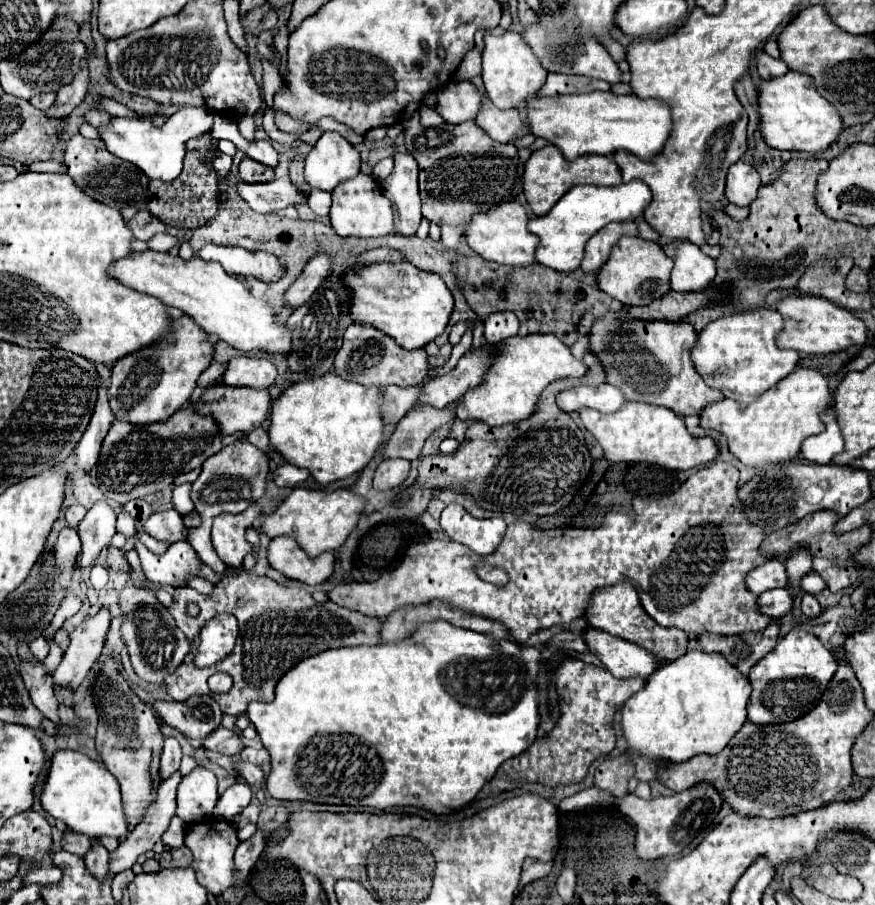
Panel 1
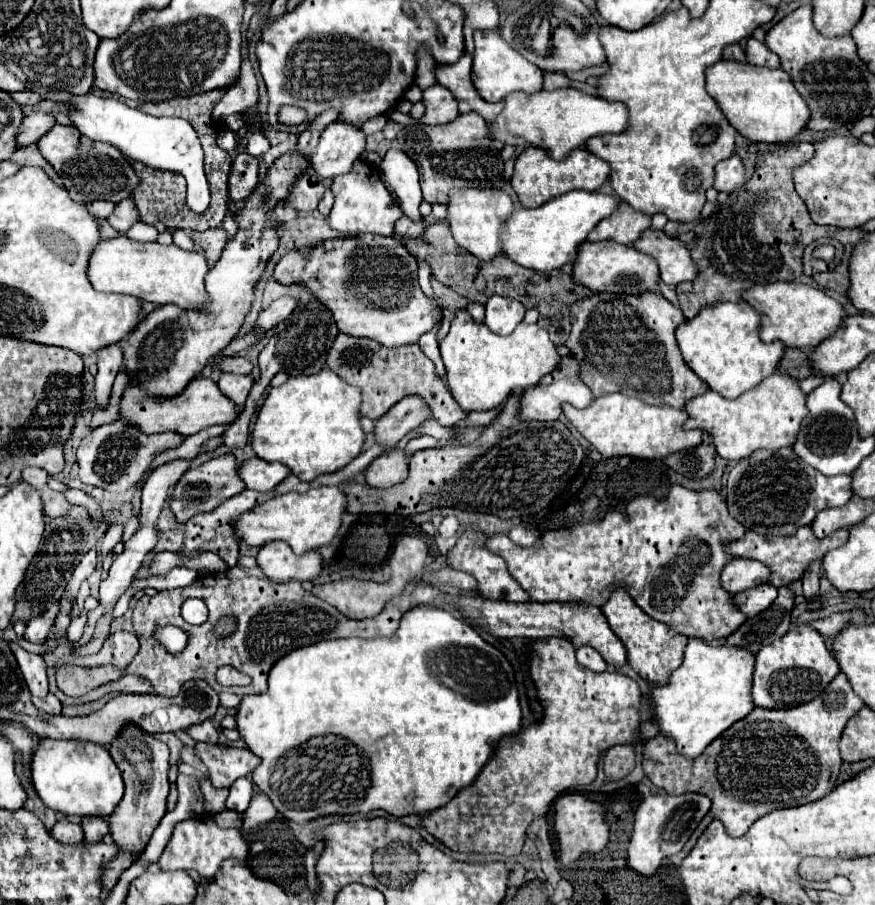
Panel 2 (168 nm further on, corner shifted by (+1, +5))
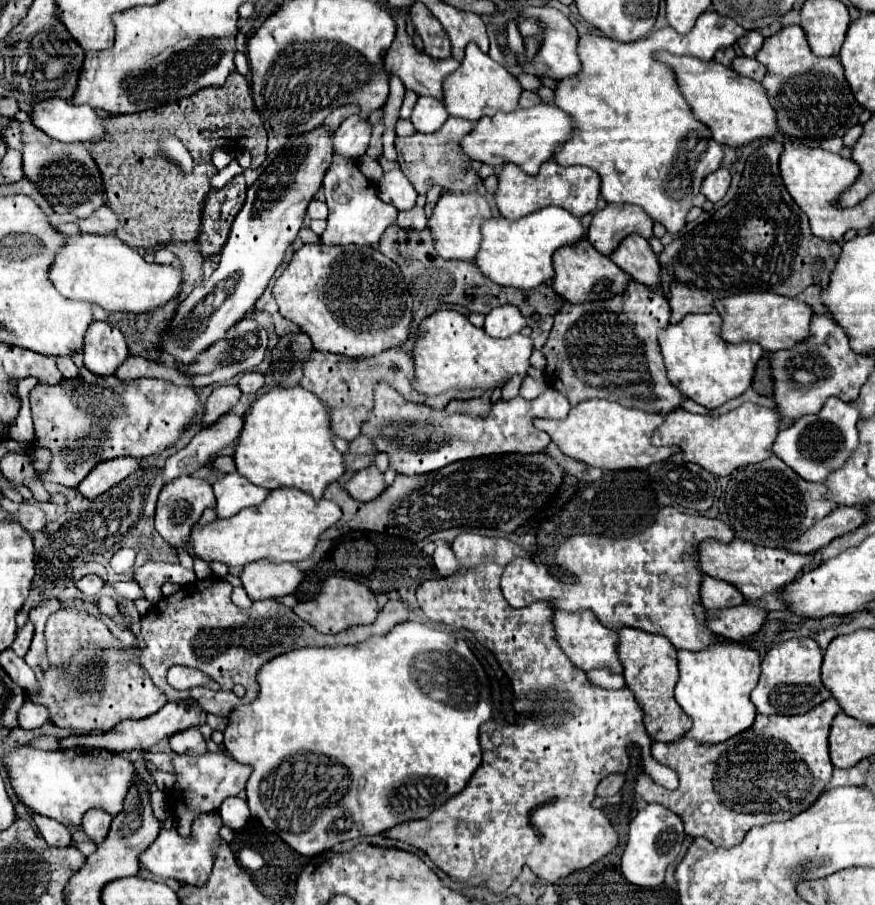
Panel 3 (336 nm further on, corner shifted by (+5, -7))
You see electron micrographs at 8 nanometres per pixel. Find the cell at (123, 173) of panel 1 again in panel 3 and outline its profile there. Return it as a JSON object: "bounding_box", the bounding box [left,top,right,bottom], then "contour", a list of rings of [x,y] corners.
{"bounding_box":[1,123,105,217],"contour":[[[11,123],[7,129],[1,129],[7,145],[23,153],[23,171],[39,187],[39,191],[53,205],[55,213],[73,213],[77,217],[89,217],[95,209],[105,205],[105,189],[99,167],[95,165],[91,153],[83,143],[69,145],[53,141],[41,129],[35,129],[33,123]]]}

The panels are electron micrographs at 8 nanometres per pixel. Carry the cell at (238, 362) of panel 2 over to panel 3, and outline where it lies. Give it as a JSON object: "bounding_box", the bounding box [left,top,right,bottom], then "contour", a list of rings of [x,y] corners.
{"bounding_box":[239,371,265,393],"contour":[[[249,371],[249,373],[243,373],[243,375],[241,375],[241,379],[239,379],[239,389],[241,389],[243,393],[255,393],[263,383],[265,383],[263,375]]]}

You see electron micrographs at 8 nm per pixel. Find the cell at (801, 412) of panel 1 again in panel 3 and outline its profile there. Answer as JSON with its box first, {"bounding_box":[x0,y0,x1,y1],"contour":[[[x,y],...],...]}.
{"bounding_box":[653,403,781,475],"contour":[[[743,403],[725,415],[697,415],[685,409],[675,409],[665,417],[665,423],[653,435],[655,445],[679,445],[685,461],[697,463],[713,475],[729,475],[737,467],[763,461],[773,455],[771,447],[781,431],[781,413],[757,403]]]}

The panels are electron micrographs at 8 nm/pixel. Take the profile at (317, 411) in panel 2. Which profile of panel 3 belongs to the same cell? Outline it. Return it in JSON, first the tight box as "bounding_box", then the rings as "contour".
{"bounding_box":[235,389,345,499],"contour":[[[279,389],[261,395],[249,407],[245,425],[235,449],[237,471],[251,483],[265,489],[293,487],[321,499],[327,485],[345,473],[343,453],[333,445],[331,411],[315,393],[303,389]]]}

